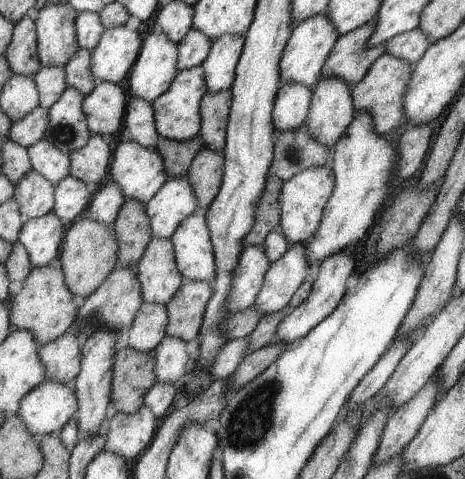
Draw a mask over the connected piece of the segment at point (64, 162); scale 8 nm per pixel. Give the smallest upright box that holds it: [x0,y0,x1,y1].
[29,139,71,186]

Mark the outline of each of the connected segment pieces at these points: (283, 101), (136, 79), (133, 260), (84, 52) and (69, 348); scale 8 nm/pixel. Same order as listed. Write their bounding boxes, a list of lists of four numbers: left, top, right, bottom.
[[273,84,314,131],[125,32,179,102],[113,198,155,268],[65,47,98,95],[40,332,83,384]]

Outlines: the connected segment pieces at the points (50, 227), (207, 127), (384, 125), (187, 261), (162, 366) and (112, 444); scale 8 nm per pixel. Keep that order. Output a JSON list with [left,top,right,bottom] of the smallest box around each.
[[19,213,67,267],[201,88,233,152],[353,52,413,134],[172,210,216,282],[154,336,189,384],[104,406,161,460]]

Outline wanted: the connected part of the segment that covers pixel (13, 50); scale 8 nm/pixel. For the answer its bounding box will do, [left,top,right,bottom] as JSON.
[6,15,43,76]

